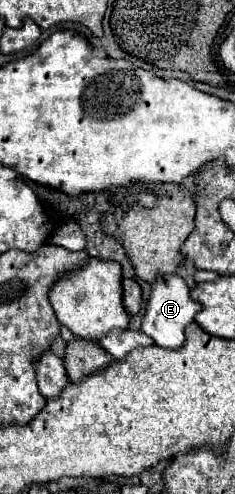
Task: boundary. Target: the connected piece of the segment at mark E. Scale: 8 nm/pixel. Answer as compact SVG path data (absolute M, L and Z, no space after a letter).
M169 274L169 276L157 276L157 280L151 284L151 294L147 302L147 310L141 322L141 332L145 332L157 346L163 348L179 348L185 340L185 326L193 322L195 314L201 310L201 304L191 300L189 296L189 286L179 274Z

